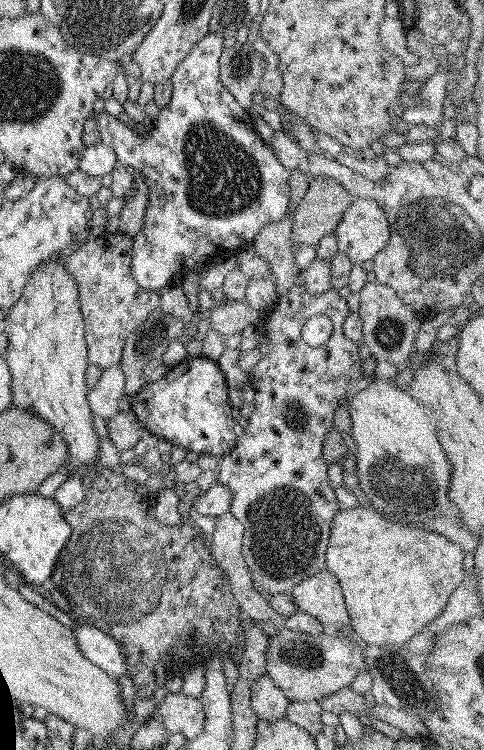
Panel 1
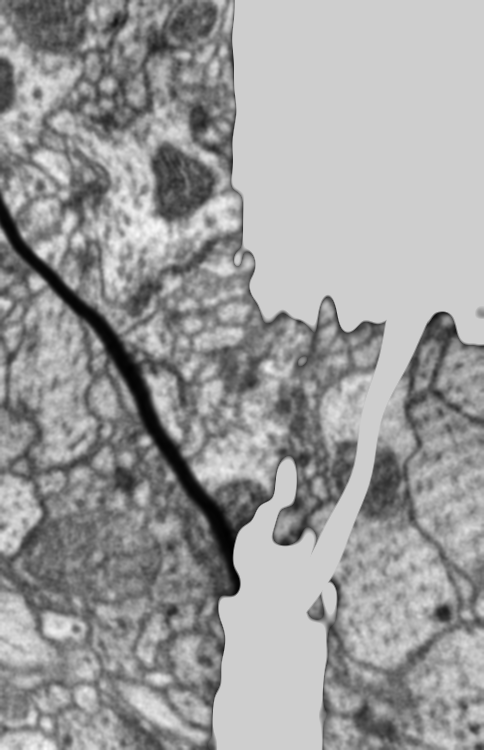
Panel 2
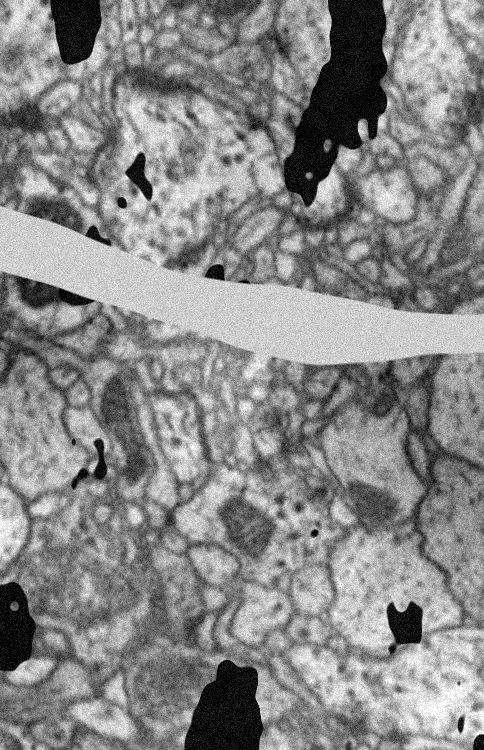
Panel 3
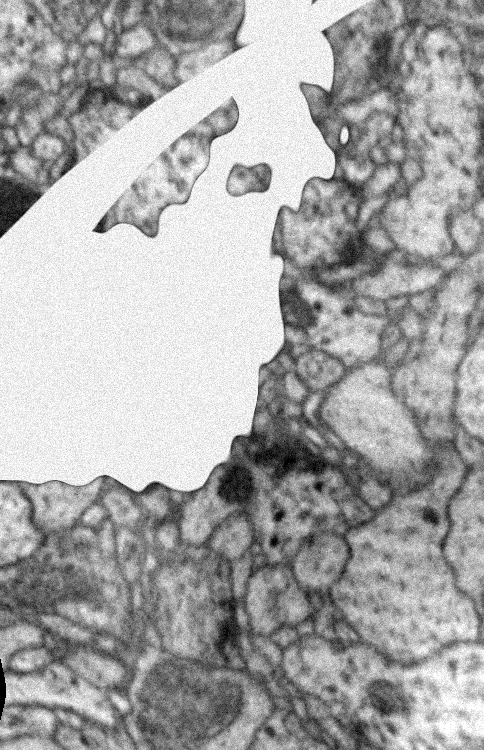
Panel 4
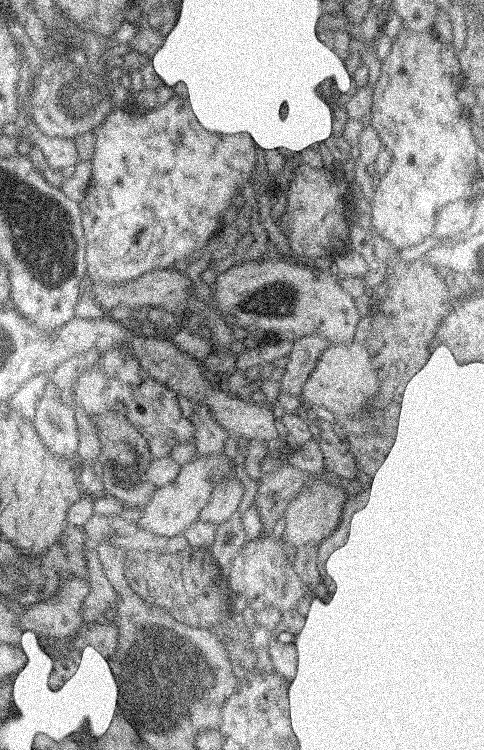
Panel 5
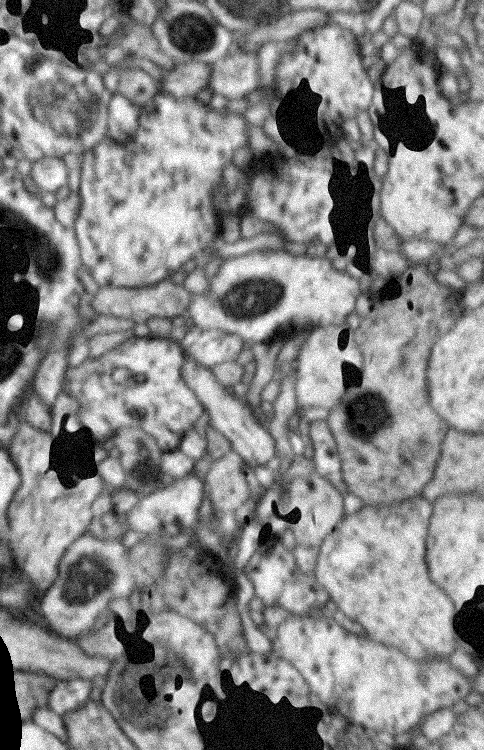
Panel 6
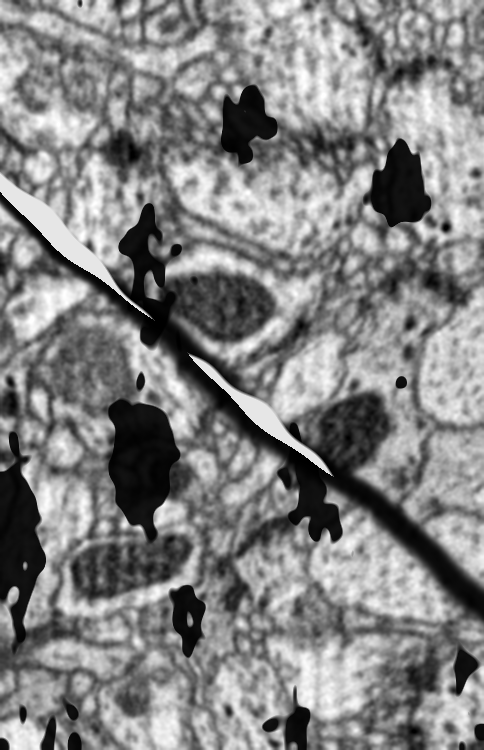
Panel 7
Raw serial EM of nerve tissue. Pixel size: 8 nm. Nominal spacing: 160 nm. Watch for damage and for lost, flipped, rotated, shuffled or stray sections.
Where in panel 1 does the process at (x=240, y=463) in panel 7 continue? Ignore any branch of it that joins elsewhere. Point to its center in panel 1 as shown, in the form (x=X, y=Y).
(x=226, y=544)

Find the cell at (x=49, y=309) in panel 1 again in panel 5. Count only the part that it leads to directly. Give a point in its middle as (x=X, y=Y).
(x=35, y=487)

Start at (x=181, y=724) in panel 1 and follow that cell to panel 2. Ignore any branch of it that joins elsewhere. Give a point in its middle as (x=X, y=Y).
(x=194, y=709)

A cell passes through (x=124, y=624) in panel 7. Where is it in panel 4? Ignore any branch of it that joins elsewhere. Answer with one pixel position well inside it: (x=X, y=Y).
(x=99, y=671)

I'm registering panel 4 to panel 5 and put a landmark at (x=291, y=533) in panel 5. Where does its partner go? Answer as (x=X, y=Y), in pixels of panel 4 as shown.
(x=303, y=557)

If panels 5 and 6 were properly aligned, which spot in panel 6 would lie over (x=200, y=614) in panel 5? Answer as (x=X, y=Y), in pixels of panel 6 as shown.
(x=202, y=607)

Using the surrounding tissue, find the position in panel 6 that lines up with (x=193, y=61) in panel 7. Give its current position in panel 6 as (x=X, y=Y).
(x=213, y=68)

